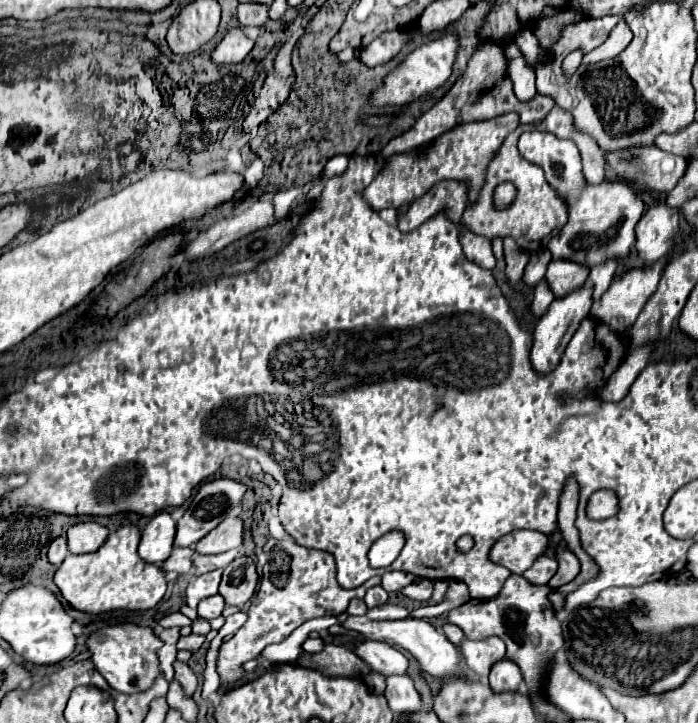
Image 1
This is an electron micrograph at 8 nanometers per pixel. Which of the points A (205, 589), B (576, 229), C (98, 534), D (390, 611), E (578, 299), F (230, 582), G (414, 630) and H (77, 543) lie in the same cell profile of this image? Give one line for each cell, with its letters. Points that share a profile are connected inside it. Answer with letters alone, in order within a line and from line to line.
A
B
C H
D
E
F
G

